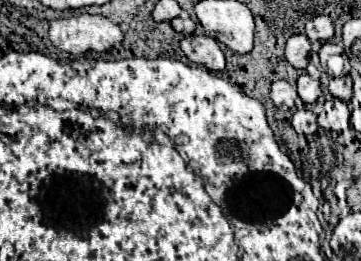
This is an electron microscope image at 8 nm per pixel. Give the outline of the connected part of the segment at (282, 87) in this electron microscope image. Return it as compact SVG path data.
M286 80L272 82L270 98L272 98L272 102L274 102L280 110L292 110L296 96L298 96L298 94L296 94L296 88L290 86Z

